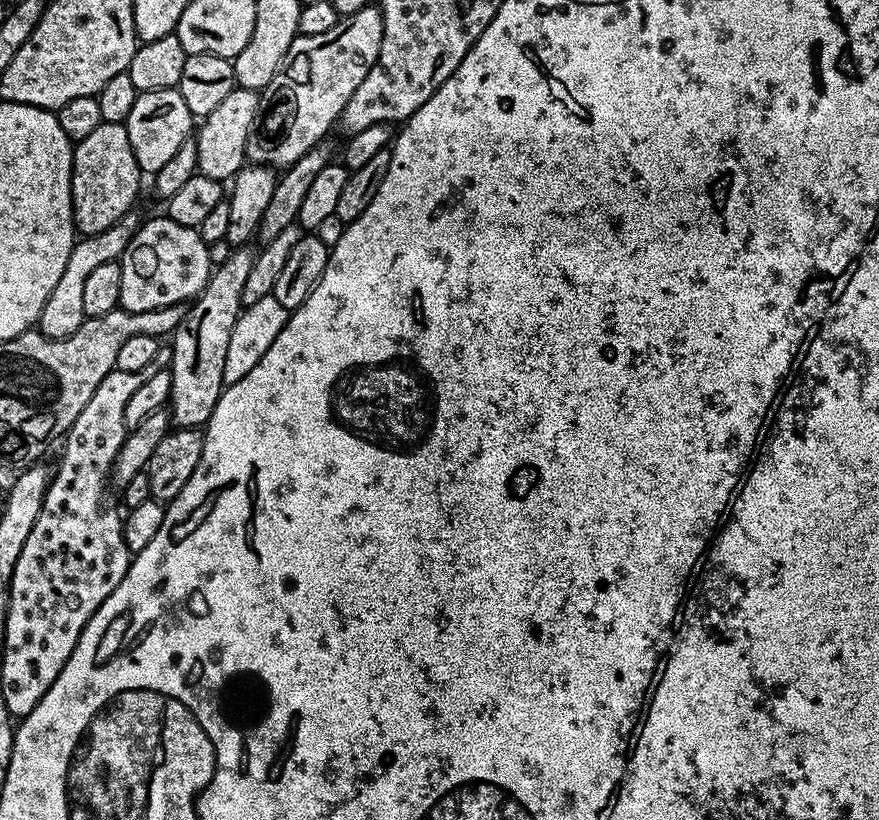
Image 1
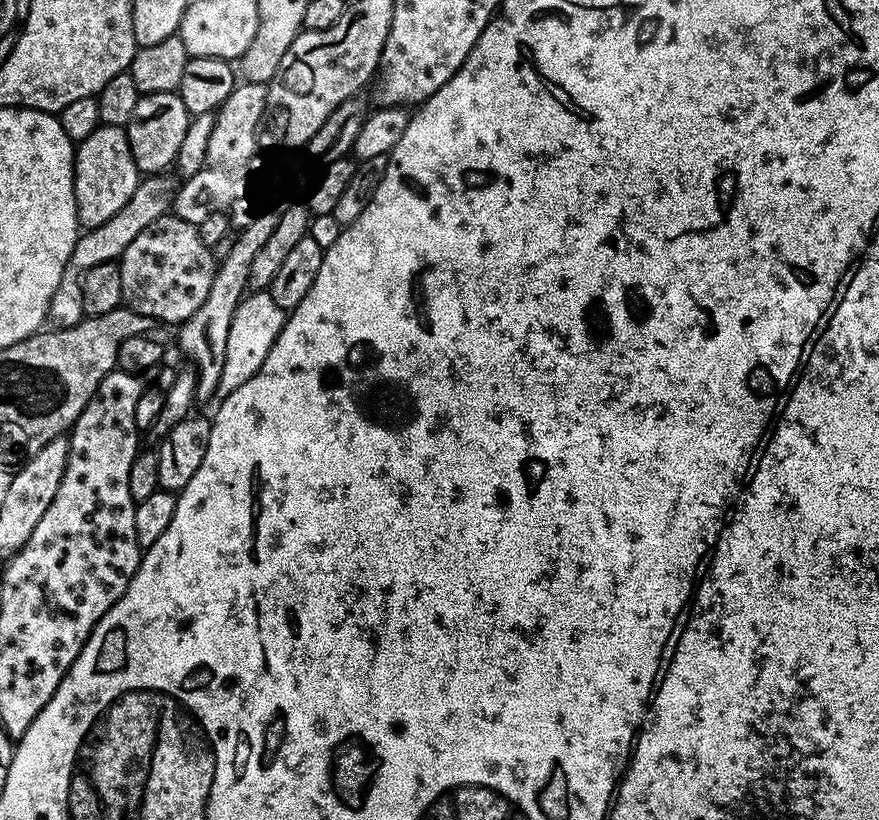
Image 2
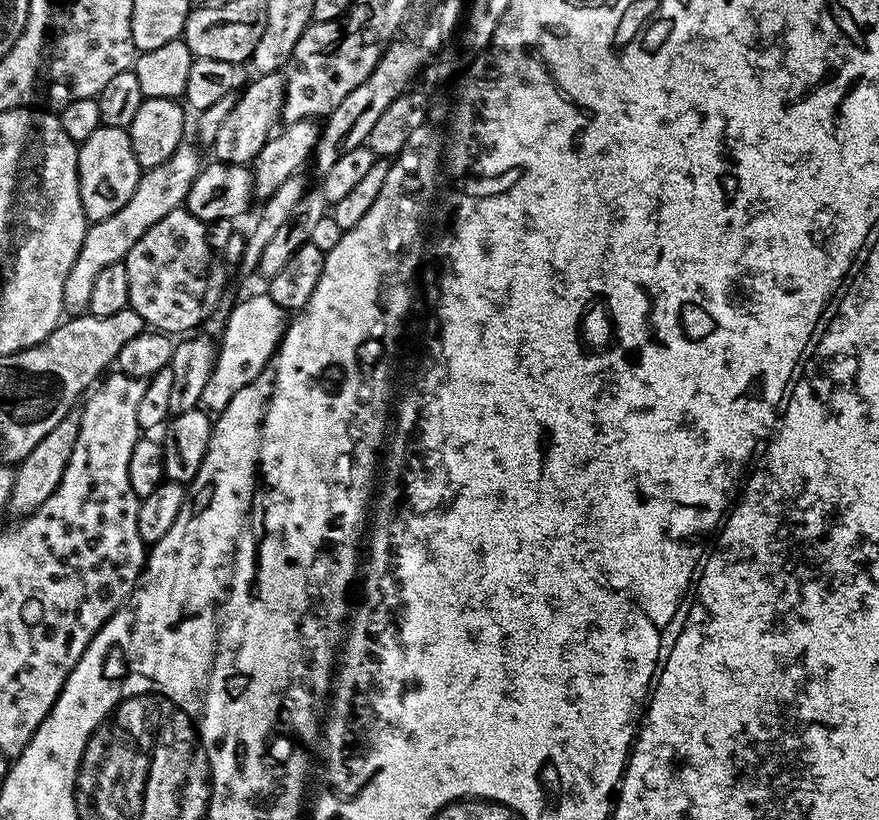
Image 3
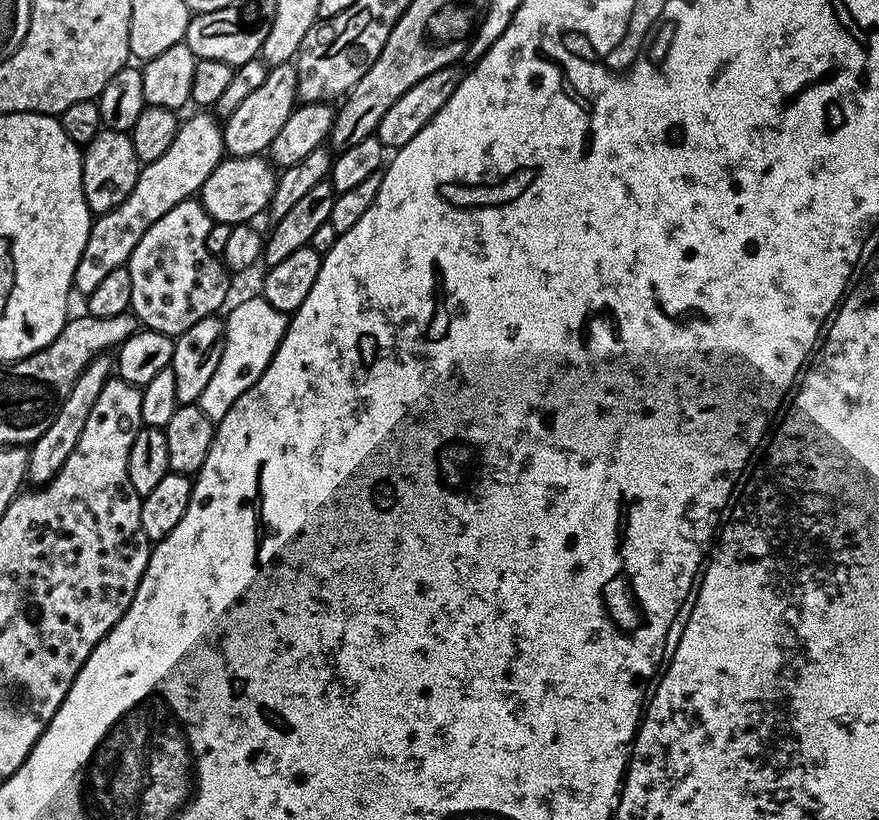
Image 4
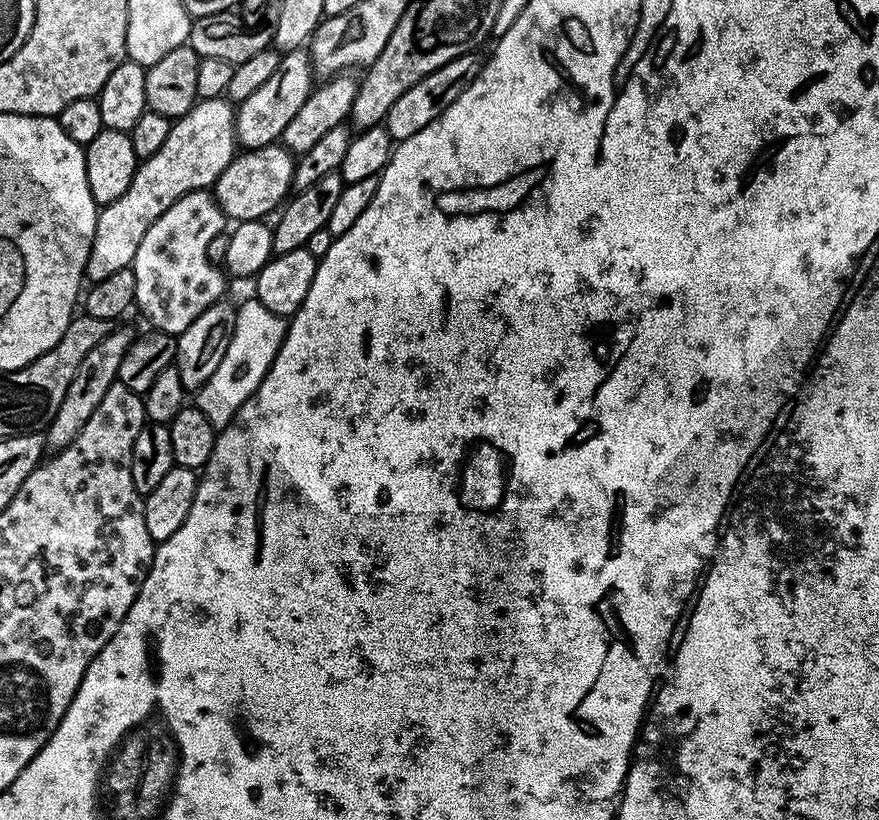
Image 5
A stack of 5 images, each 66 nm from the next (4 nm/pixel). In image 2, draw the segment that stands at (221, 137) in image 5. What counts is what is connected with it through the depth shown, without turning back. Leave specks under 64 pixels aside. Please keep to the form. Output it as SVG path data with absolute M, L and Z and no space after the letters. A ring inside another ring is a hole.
M148 174L141 179L130 202L110 218L110 222L102 222L102 226L81 231L76 238L76 245L70 254L70 262L66 262L66 270L62 270L62 279L58 281L58 290L54 290L54 298L50 298L48 307L48 320L55 327L69 328L78 321L85 319L82 310L82 282L86 270L91 270L93 266L98 266L98 262L119 261L123 256L126 246L150 226L158 218L169 215L172 207L172 197L174 195L174 180L168 174Z

